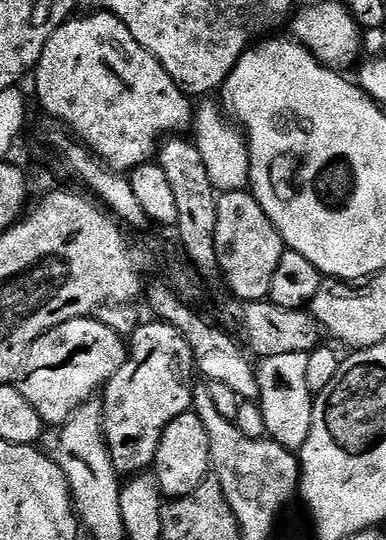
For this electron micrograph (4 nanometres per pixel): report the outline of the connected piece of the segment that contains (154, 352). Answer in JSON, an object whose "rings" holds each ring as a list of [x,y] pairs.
{"rings":[[[142,322],[128,338],[128,355],[116,370],[116,374],[104,386],[106,400],[102,409],[102,421],[106,427],[106,444],[112,454],[112,466],[116,466],[119,477],[133,478],[145,473],[153,465],[160,438],[166,427],[180,414],[191,411],[196,387],[194,355],[184,338],[170,324]]]}

